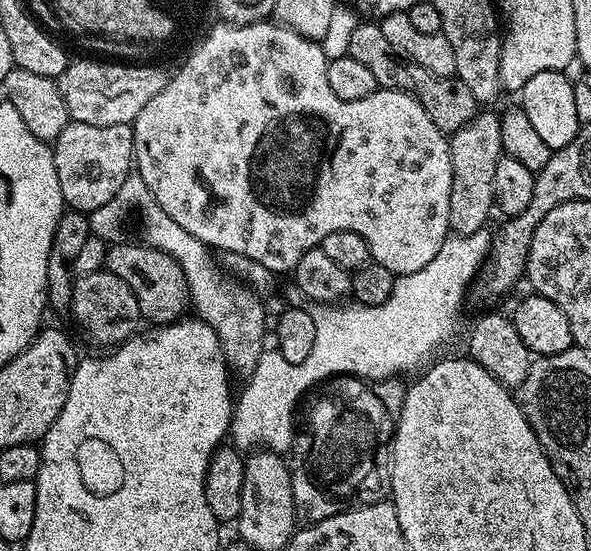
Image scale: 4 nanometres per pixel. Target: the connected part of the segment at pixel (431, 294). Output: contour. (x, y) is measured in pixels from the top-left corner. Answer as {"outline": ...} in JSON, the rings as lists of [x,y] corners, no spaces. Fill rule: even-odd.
{"outline":[[[487,228],[479,229],[473,233],[465,233],[463,235],[450,235],[442,243],[442,247],[438,247],[438,255],[434,255],[434,259],[430,259],[430,263],[426,263],[426,267],[422,267],[422,271],[414,271],[407,275],[397,276],[394,287],[390,291],[390,299],[386,299],[386,303],[378,303],[377,305],[361,305],[359,303],[320,303],[311,310],[312,318],[314,319],[314,347],[310,351],[310,355],[306,355],[306,359],[302,359],[302,363],[295,365],[294,363],[286,363],[286,359],[282,359],[282,355],[275,351],[266,351],[258,359],[258,367],[254,367],[254,371],[243,382],[244,390],[238,393],[234,401],[234,408],[232,411],[232,424],[230,426],[230,441],[237,450],[245,451],[271,451],[281,455],[287,454],[293,448],[294,438],[296,433],[296,404],[304,397],[304,392],[307,389],[315,387],[319,381],[327,382],[329,379],[343,377],[363,377],[369,381],[382,381],[385,379],[396,379],[401,375],[400,373],[408,373],[411,369],[419,370],[421,366],[429,360],[428,356],[431,355],[435,349],[440,349],[452,336],[456,333],[456,328],[460,325],[460,312],[464,309],[464,296],[468,293],[468,284],[477,280],[480,272],[480,267],[484,263],[485,257],[488,255],[488,249],[492,245],[492,233]]]}

